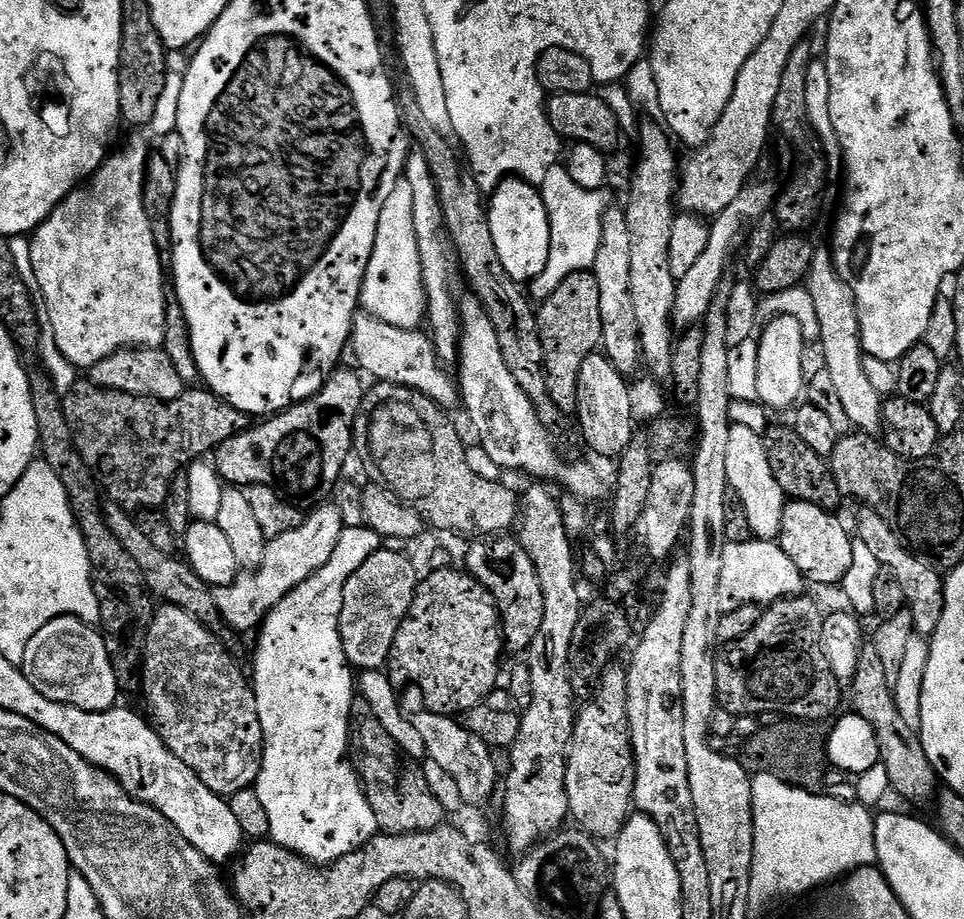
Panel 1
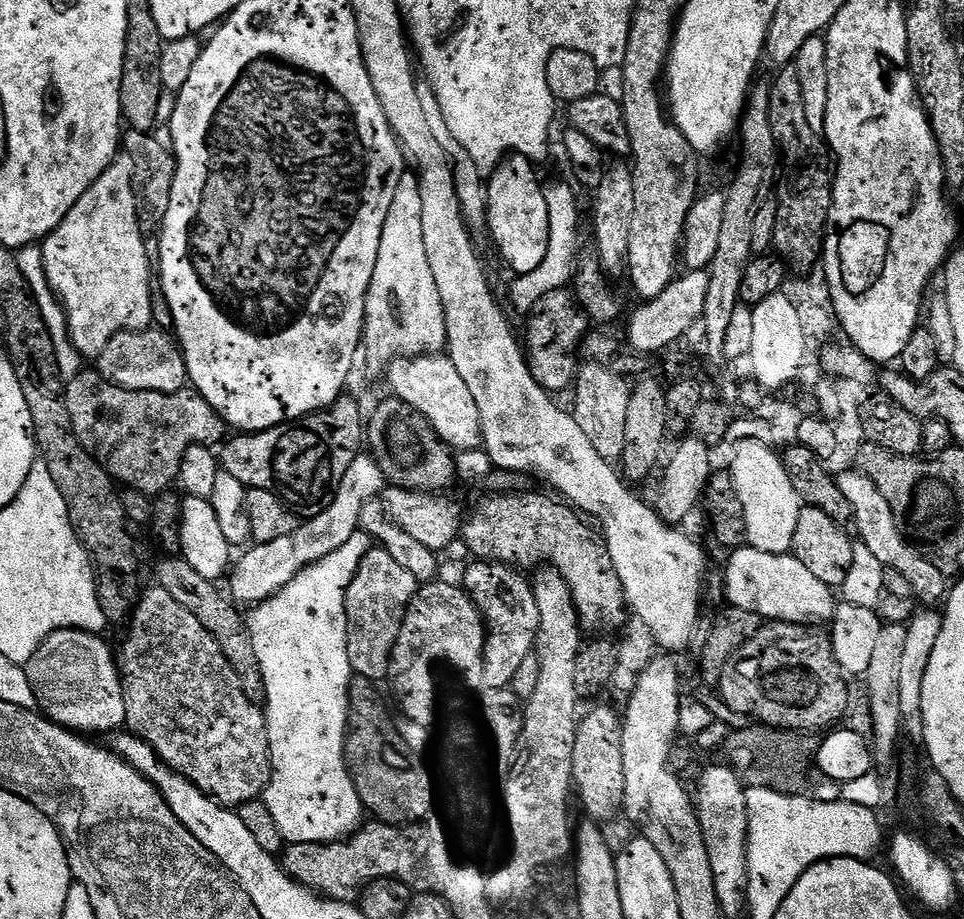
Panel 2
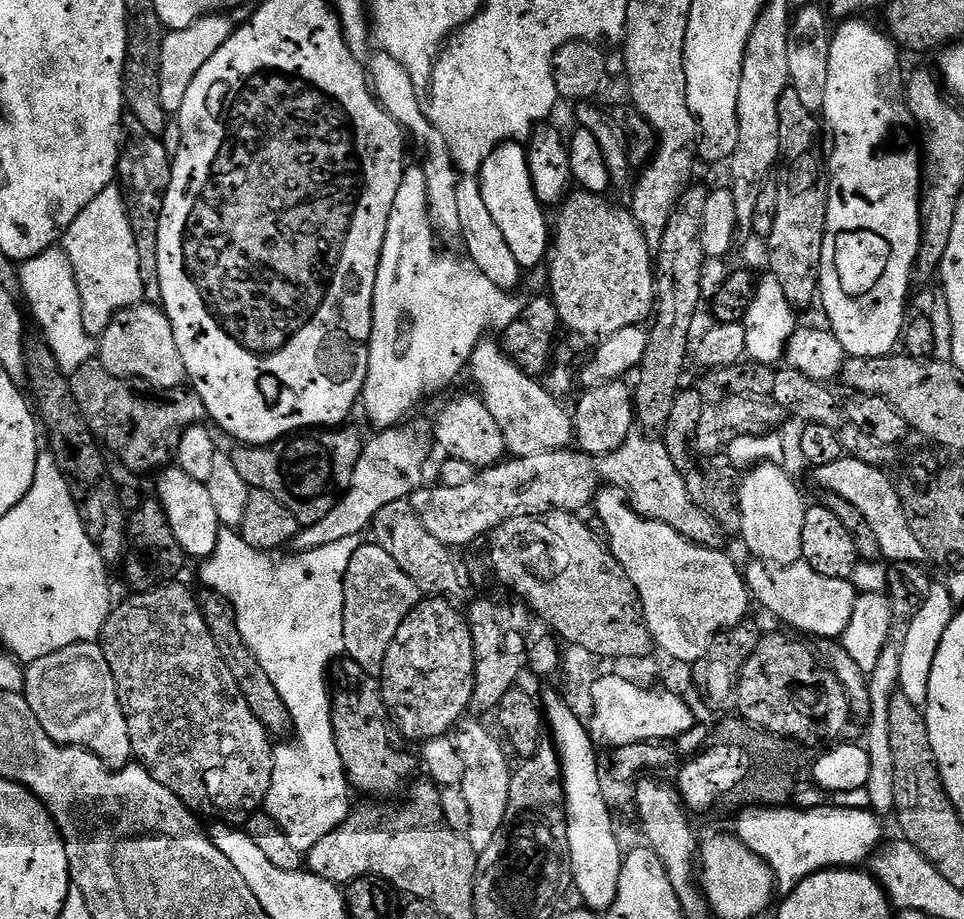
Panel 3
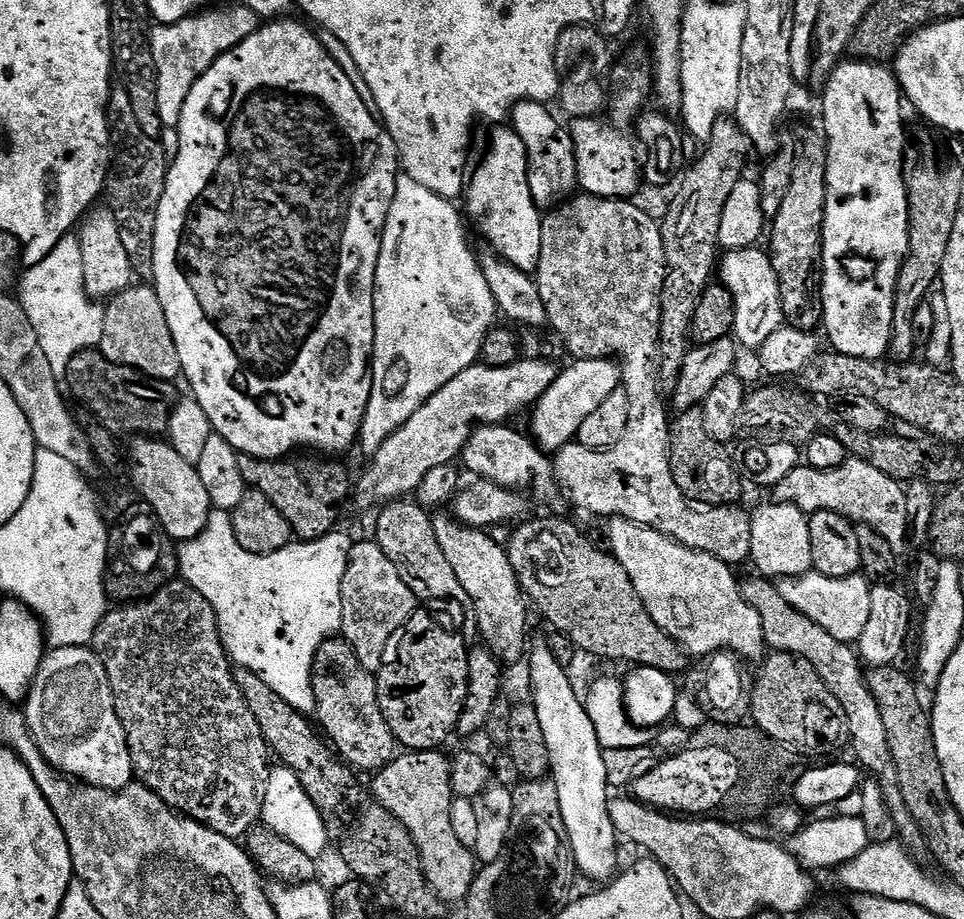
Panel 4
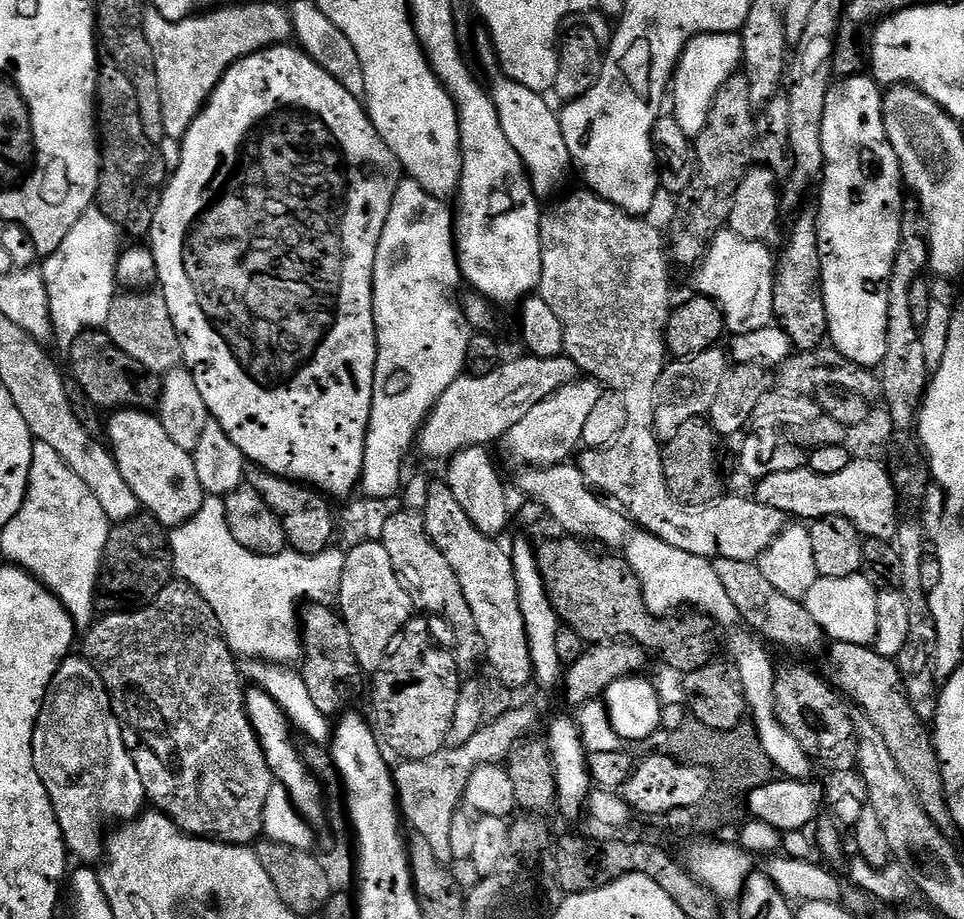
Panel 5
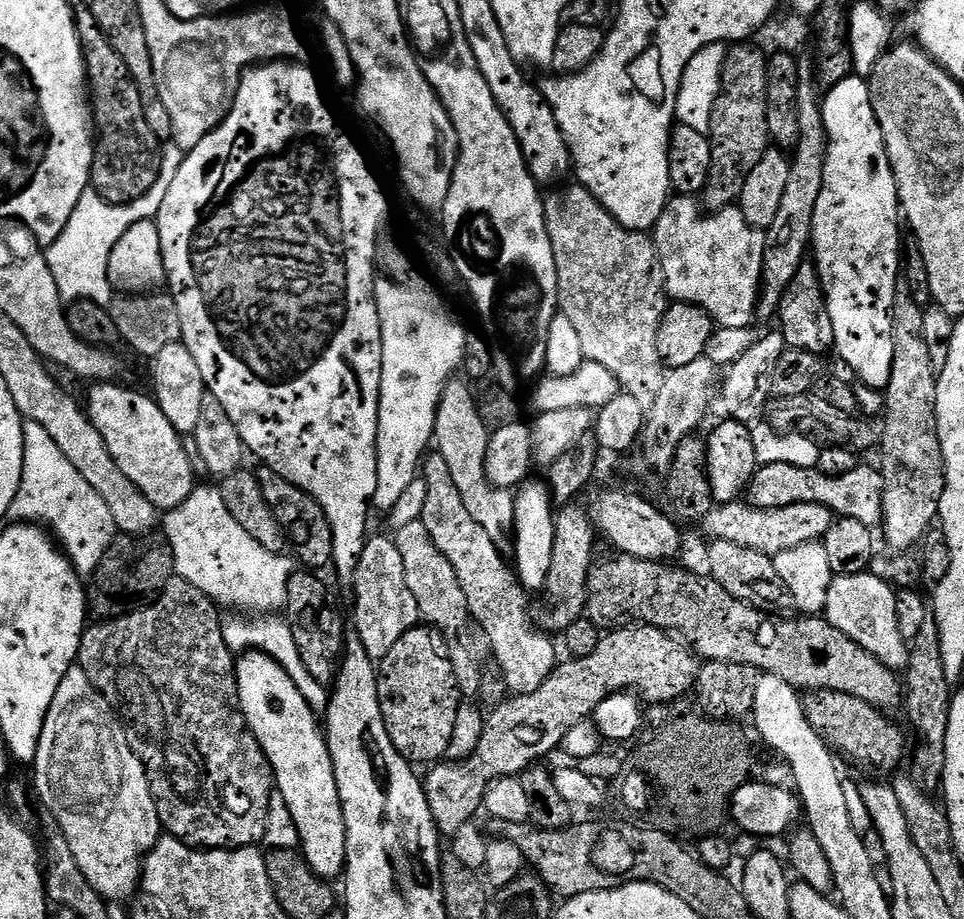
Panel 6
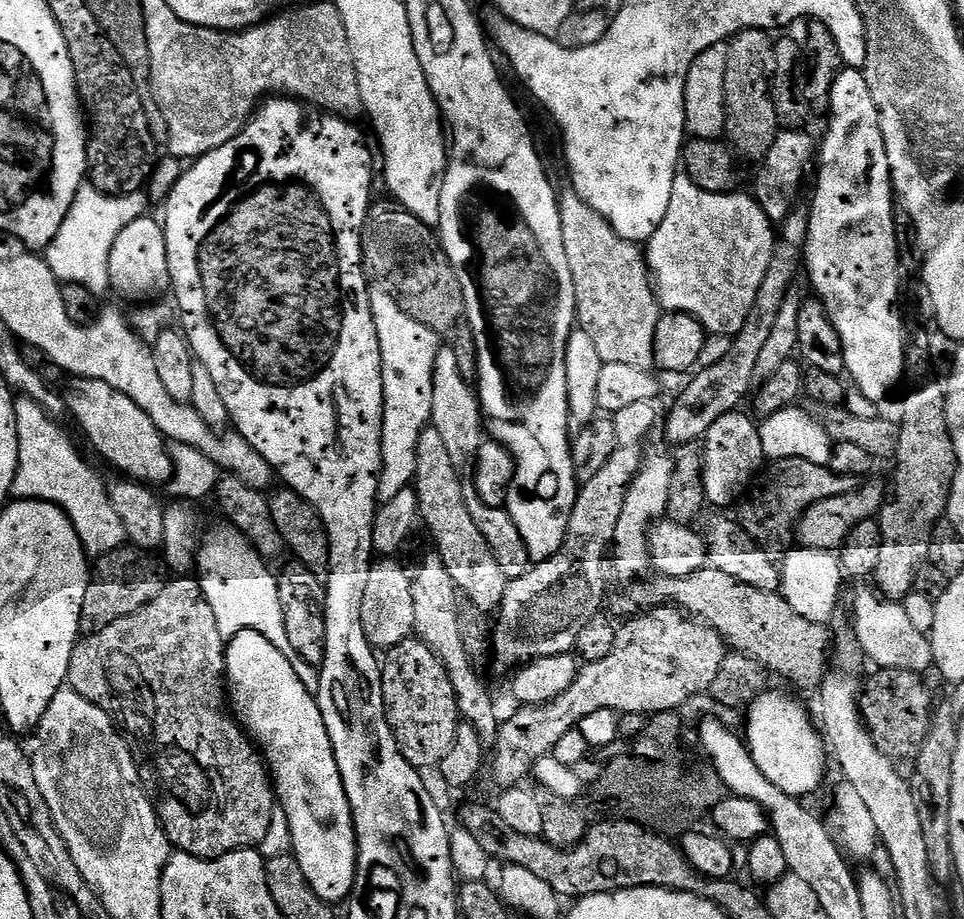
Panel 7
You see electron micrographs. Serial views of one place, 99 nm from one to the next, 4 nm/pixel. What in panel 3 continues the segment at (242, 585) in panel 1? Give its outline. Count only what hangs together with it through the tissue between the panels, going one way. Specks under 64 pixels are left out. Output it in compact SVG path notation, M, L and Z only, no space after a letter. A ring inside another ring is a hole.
M407 424L377 431L376 437L361 447L358 466L354 466L348 491L341 495L334 510L330 510L330 514L326 514L322 522L301 527L300 533L291 542L291 547L296 552L318 550L341 538L367 533L372 519L376 517L378 510L382 510L382 506L408 500L412 493L422 487L425 483L424 467L428 464L428 451L434 448L434 440L429 429L427 432L424 428Z

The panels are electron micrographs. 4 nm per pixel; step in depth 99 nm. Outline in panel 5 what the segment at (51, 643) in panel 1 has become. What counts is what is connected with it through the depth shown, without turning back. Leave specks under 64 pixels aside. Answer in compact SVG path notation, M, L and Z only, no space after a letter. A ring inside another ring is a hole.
M69 655L54 674L52 685L48 687L48 699L44 702L34 730L32 753L38 778L42 778L46 786L69 853L75 859L77 856L85 865L95 865L106 852L104 824L111 820L135 820L145 811L146 793L142 778L138 778L138 766L134 766L132 755L128 753L128 747L122 738L120 723L112 709L112 696L98 670L83 655Z

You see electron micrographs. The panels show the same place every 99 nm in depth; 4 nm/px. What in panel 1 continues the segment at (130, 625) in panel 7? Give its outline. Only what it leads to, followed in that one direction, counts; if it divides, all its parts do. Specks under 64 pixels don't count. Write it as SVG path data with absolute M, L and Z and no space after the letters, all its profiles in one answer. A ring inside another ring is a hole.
M161 603L153 611L144 647L142 697L148 707L150 723L165 746L182 758L214 794L230 798L255 785L264 757L264 735L249 677L224 649L223 642L204 624L207 623L203 619L173 604Z

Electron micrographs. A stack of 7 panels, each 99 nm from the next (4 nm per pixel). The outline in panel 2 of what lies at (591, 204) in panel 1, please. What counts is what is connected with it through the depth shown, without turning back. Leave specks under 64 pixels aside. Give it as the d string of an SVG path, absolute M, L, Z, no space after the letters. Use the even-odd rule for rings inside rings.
M552 184L544 188L547 213L550 216L550 242L547 243L546 257L538 268L528 275L517 275L510 286L510 300L521 310L527 312L538 302L543 295L552 290L565 287L573 277L576 268L576 256L578 254L578 226L580 216L578 204L573 190L566 184Z

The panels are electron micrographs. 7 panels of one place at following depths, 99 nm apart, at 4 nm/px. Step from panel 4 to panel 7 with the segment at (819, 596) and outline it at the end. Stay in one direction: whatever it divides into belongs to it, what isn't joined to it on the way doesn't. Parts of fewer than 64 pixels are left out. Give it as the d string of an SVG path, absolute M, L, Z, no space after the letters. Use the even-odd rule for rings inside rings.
M869 588L862 589L852 600L850 627L856 634L856 643L860 645L861 653L867 659L869 656L876 663L877 669L893 668L927 673L927 668L933 667L931 639L912 625L903 603L881 598Z

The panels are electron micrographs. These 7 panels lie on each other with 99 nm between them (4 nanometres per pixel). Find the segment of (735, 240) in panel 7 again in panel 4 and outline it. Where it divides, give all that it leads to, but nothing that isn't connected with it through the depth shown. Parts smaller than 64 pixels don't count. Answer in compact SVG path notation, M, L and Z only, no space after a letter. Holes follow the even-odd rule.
M763 247L734 248L723 253L718 264L719 283L725 284L734 298L734 326L737 345L758 350L774 330L784 324L778 278L774 274L771 255Z

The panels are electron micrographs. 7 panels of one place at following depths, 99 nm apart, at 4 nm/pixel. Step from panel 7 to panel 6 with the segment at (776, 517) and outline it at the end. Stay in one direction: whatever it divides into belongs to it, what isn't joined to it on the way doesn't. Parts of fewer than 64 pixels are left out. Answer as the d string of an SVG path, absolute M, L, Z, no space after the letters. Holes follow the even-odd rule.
M764 462L757 467L747 483L746 500L754 508L781 508L795 504L821 504L840 518L856 518L868 508L866 520L876 526L883 521L882 498L884 478L875 467L857 466L850 474L827 476L815 468L806 469L790 466L783 462Z

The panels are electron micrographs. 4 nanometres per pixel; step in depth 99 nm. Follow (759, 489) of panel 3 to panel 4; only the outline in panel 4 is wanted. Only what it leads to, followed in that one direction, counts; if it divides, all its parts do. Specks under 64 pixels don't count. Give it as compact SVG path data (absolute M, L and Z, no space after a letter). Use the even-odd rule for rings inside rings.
M769 502L761 506L757 512L751 513L752 517L752 554L751 563L756 563L756 568L761 577L771 578L773 581L790 580L793 576L805 576L813 571L812 551L810 550L810 526L808 516L792 504L778 504Z

